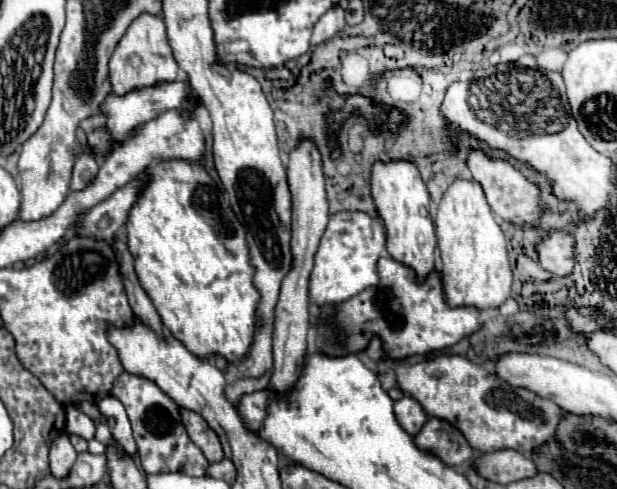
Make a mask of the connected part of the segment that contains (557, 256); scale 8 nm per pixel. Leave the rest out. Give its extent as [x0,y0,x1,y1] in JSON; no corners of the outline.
[536,231,574,275]

